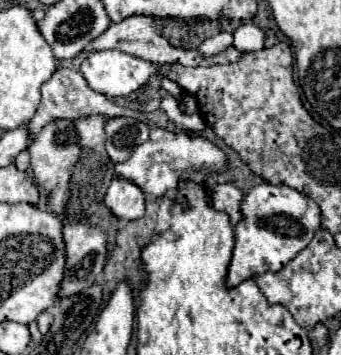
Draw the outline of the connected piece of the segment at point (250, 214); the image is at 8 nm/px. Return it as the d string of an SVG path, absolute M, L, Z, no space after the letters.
M259 184L251 188L243 198L243 220L235 226L235 250L227 274L227 286L237 286L243 280L281 270L293 260L321 228L321 212L313 198L289 188Z

